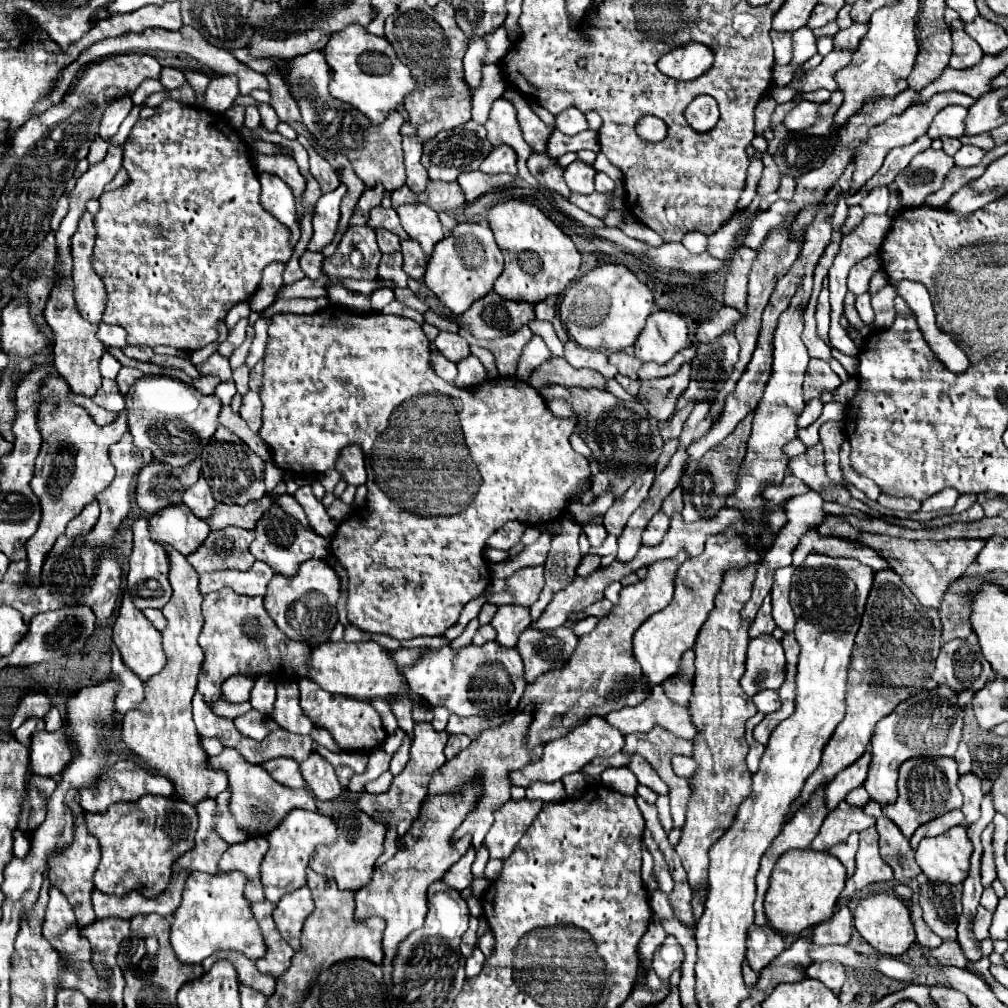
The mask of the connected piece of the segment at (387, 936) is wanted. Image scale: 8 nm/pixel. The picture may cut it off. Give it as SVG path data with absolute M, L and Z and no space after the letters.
M468 785L466 793L448 793L448 795L436 795L426 801L420 819L412 825L410 833L398 839L398 853L386 861L384 865L376 867L376 873L372 875L370 885L354 893L356 911L354 919L368 919L368 917L382 917L386 921L384 937L382 937L382 949L384 949L384 985L388 991L392 991L392 967L394 959L398 955L398 945L416 929L424 925L426 917L426 889L434 881L440 881L444 873L468 851L470 837L462 837L456 843L450 843L450 837L454 829L464 821L464 817L470 813L472 805L480 797L480 789L476 785Z

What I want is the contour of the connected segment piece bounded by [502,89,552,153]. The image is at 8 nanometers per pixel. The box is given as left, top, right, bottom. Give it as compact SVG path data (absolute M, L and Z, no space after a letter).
M506 89L504 95L502 95L502 99L510 101L510 103L516 107L516 117L518 117L518 123L520 123L520 129L522 129L522 133L524 133L526 143L528 143L534 151L542 153L542 151L544 151L544 143L548 141L552 129L550 129L548 125L544 125L544 123L536 117L536 113L528 107L528 101L524 99L524 95L522 95L520 91Z

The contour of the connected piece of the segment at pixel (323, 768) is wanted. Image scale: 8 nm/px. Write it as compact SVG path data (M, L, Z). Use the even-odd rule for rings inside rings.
M312 753L306 761L302 761L300 771L306 779L308 789L314 793L316 799L332 801L344 793L342 785L336 779L334 767L324 757L320 757L318 753Z

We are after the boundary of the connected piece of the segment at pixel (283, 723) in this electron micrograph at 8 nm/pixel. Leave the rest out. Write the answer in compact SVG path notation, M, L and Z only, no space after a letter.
M282 681L276 685L276 703L272 719L286 731L308 735L314 725L304 715L298 705L298 683L296 681Z

